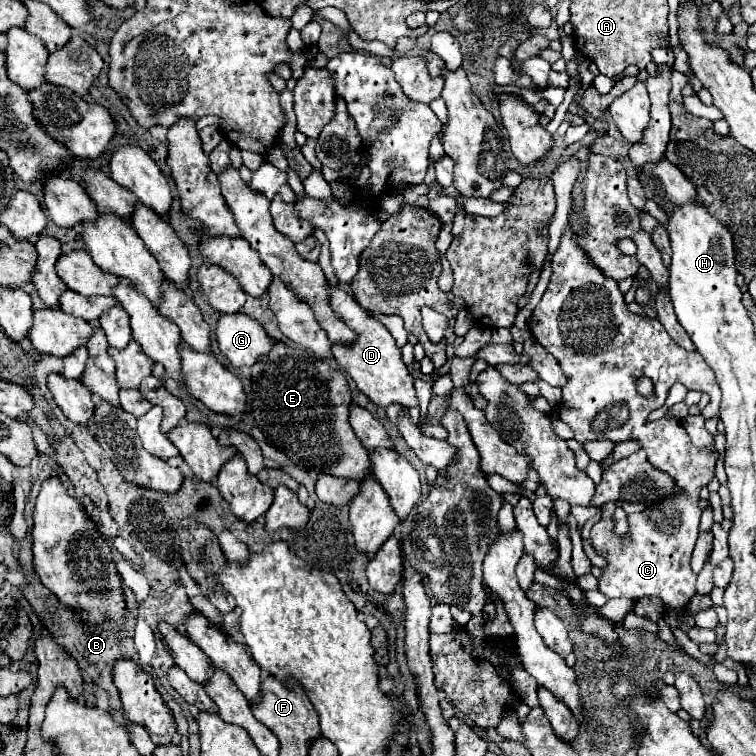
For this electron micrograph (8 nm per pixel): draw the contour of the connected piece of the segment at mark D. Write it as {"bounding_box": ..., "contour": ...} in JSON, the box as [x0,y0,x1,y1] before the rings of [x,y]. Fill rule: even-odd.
{"bounding_box":[329,284,419,406],"contour":[[[329,284],[329,304],[333,308],[333,312],[337,316],[341,316],[341,320],[357,334],[357,340],[353,340],[351,344],[333,344],[333,356],[337,360],[337,364],[343,368],[343,372],[347,372],[357,388],[375,404],[379,406],[387,406],[387,404],[401,404],[401,406],[417,406],[419,400],[415,396],[415,388],[413,388],[413,376],[409,374],[405,362],[401,360],[401,350],[395,344],[395,338],[389,334],[389,330],[375,320],[373,316],[369,316],[355,300],[351,292],[345,292],[339,288],[339,284]]]}

